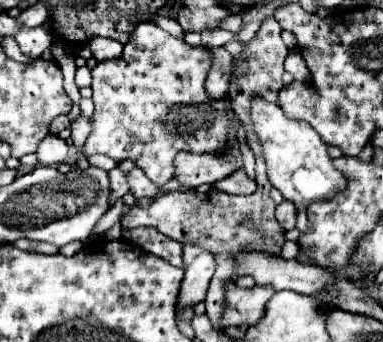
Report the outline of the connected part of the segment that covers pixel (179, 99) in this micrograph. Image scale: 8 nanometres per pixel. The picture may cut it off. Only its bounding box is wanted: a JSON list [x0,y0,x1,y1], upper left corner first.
[82,21,232,185]

